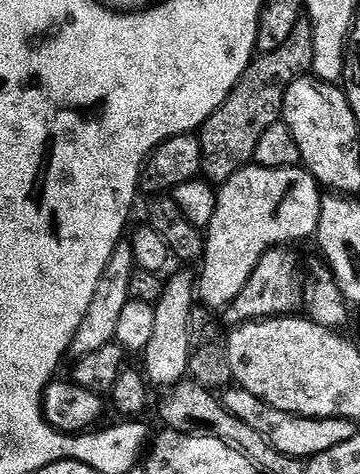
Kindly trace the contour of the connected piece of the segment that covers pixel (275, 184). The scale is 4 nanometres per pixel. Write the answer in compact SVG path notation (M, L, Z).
M250 165L220 184L215 217L211 217L211 225L204 232L205 254L199 264L201 279L199 275L195 283L200 302L214 313L224 312L243 293L243 285L247 285L255 265L271 248L297 245L293 243L300 239L312 240L319 225L322 198L316 177L304 166L267 169Z

